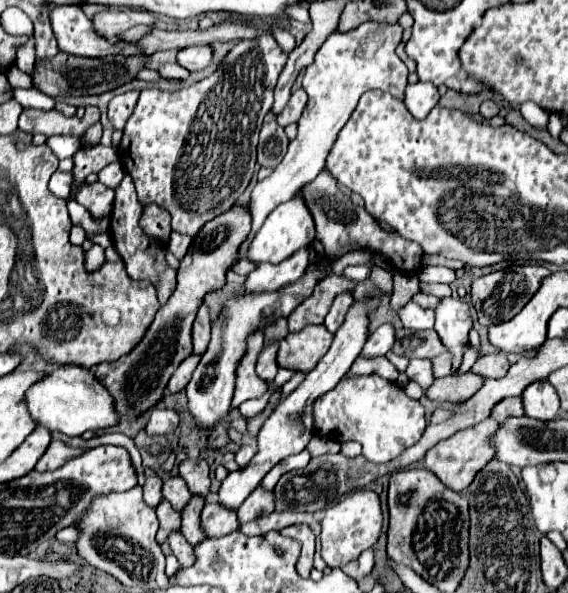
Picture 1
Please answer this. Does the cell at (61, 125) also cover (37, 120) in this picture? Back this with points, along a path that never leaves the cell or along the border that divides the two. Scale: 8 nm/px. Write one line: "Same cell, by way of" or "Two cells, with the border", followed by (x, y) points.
Same cell, by way of (49, 122)

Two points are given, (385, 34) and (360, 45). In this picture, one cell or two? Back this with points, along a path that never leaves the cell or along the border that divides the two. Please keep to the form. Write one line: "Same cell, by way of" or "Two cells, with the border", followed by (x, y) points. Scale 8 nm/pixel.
Same cell, by way of (373, 45)

